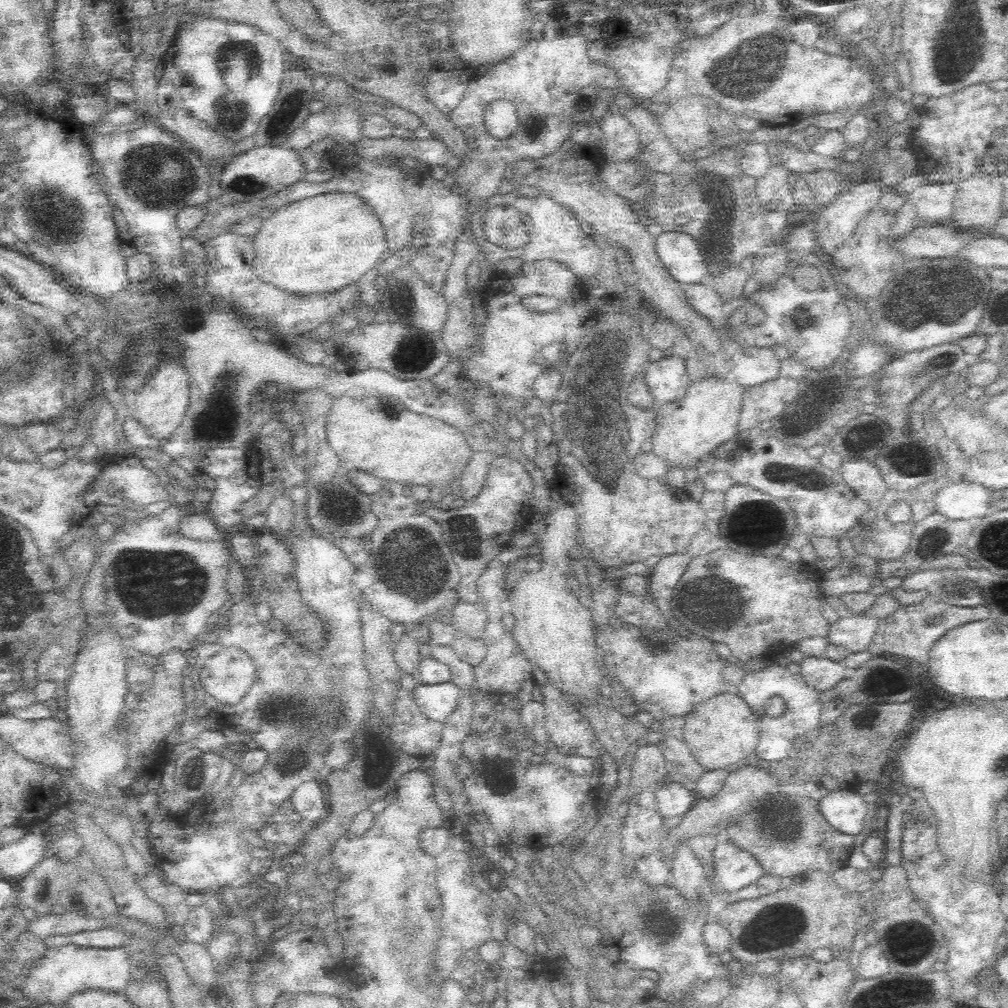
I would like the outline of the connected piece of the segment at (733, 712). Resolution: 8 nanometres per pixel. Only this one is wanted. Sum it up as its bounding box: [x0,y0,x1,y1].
[684,694,758,770]

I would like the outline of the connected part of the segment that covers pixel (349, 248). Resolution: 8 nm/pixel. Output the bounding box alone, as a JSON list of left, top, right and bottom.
[254,194,386,294]

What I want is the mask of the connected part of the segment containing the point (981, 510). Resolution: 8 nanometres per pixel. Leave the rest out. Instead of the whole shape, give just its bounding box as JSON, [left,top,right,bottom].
[936,482,990,520]

